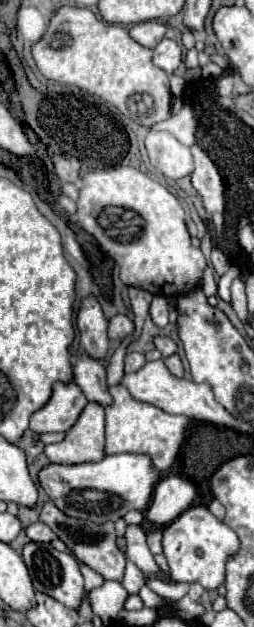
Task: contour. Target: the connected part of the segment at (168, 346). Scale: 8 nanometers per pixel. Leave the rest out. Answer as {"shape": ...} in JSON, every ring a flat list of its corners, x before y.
{"shape":[[159,336,159,338,155,338,153,342,155,342,155,348,163,354,163,358,167,358,167,356,171,356,171,354,177,352,177,344,175,344,171,338]]}

